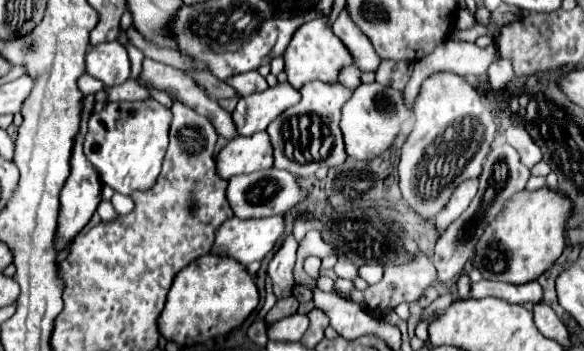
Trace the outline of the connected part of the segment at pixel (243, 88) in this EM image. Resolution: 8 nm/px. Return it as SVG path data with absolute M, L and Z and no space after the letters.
M255 70L237 74L237 76L231 76L231 78L227 78L227 84L229 84L231 88L235 88L235 92L237 92L239 96L249 96L249 94L253 94L253 92L263 92L263 90L267 90L265 78L263 78L259 72L255 72Z

